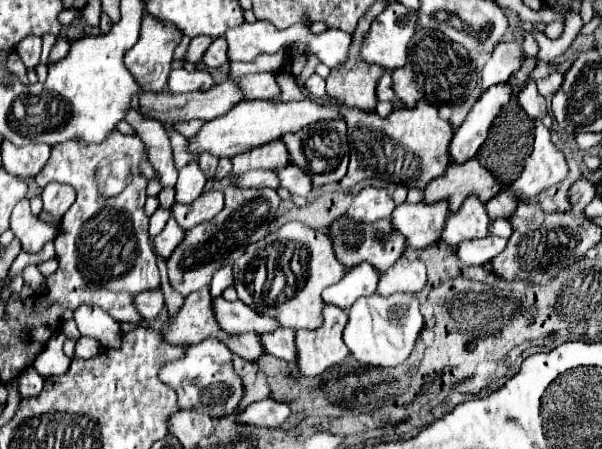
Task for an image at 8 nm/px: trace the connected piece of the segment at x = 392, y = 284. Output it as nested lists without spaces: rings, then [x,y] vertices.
[[[405,251],[399,261],[395,261],[389,271],[379,275],[379,289],[383,297],[391,297],[393,293],[411,293],[417,295],[427,285],[425,265],[415,257],[415,251]]]

